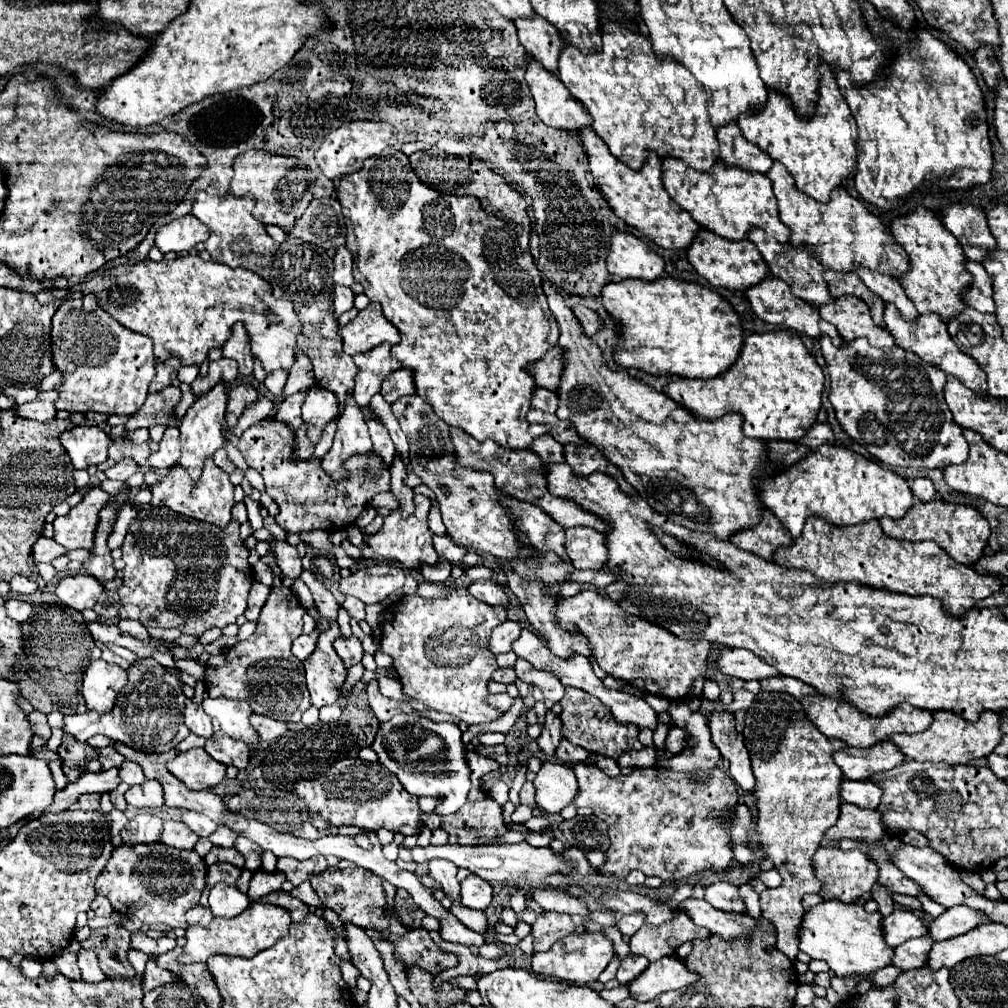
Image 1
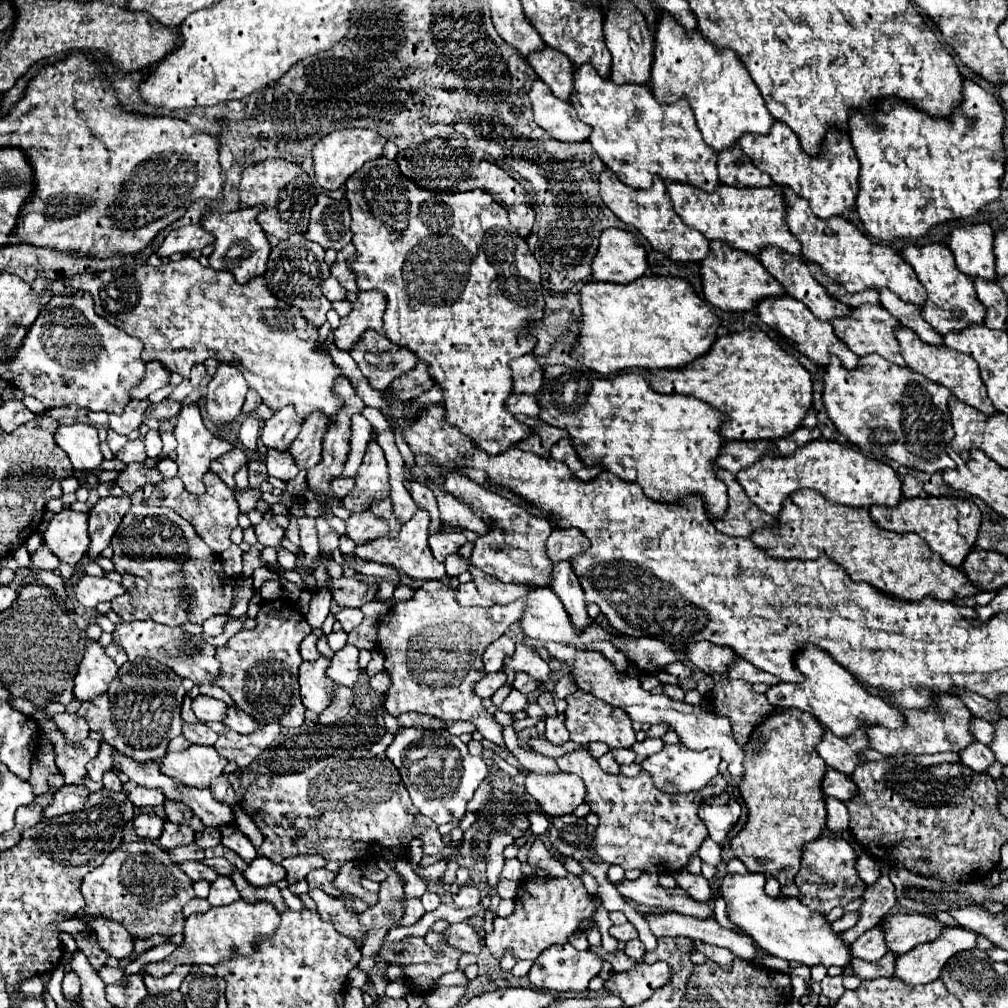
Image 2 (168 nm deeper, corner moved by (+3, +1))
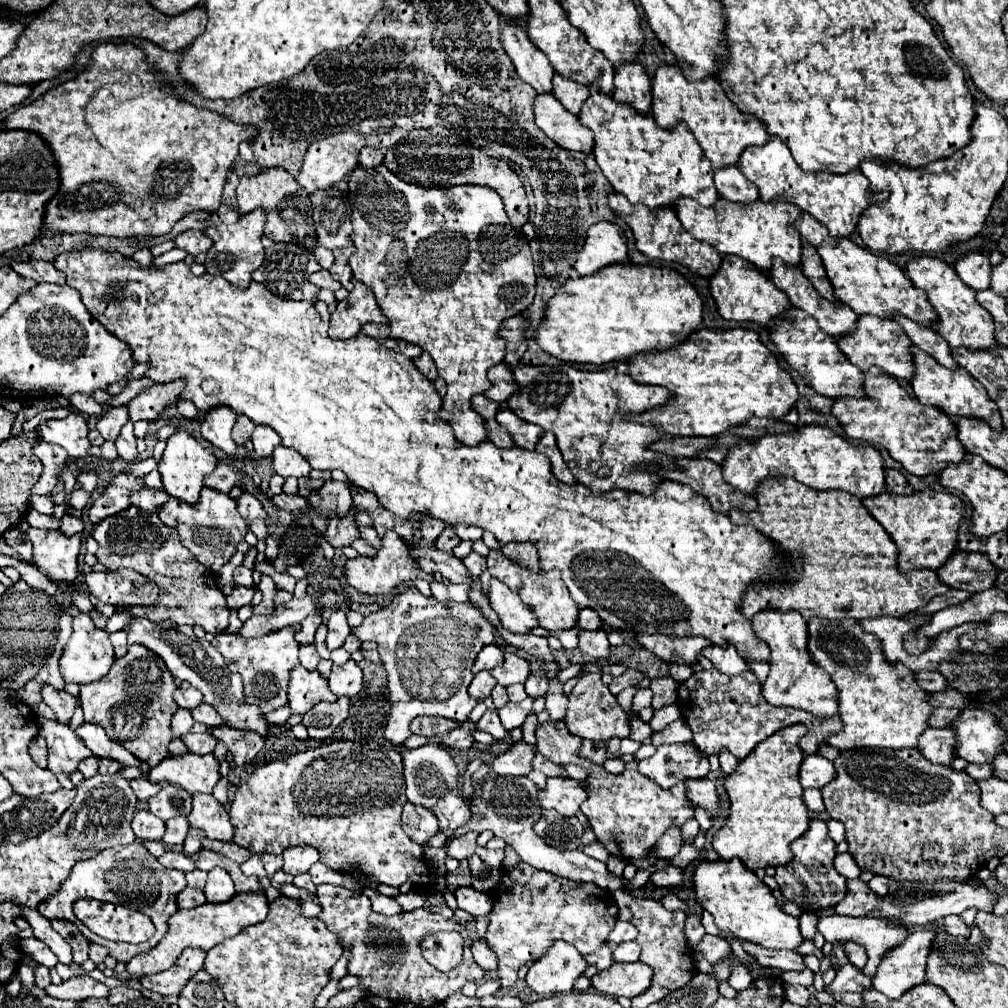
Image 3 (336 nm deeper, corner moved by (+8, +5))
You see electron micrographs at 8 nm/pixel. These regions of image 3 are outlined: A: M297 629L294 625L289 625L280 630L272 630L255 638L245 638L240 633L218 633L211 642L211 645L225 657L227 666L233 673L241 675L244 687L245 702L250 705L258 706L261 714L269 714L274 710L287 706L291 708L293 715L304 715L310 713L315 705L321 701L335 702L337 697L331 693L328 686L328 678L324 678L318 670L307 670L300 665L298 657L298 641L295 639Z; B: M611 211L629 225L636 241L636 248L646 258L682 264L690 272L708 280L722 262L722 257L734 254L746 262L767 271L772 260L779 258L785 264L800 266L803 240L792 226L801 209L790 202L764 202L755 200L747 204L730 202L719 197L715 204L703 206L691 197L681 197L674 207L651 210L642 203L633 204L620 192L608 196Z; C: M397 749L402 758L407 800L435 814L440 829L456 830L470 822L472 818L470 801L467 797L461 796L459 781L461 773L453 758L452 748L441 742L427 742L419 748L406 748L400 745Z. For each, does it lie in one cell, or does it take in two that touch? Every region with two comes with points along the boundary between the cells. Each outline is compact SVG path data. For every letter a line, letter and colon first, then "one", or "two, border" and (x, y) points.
A: two, border (299, 665), (295, 665), (289, 673), (287, 684), (288, 705)
B: two, border (674, 207), (674, 212), (680, 224), (696, 239), (701, 239), (712, 245), (722, 256)
C: one

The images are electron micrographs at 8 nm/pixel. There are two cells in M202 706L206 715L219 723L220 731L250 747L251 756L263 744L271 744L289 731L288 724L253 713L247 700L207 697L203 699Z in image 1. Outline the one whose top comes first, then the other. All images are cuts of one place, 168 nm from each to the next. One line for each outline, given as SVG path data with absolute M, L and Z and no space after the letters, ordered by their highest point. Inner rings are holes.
M207 697L203 699L202 706L206 715L219 723L220 731L231 739L242 740L250 747L251 756L262 748L264 743L251 726L250 717L253 710L247 700Z
M258 713L251 714L250 722L264 744L271 744L276 739L280 739L281 736L285 736L287 731L289 731L288 724L282 724L280 721Z

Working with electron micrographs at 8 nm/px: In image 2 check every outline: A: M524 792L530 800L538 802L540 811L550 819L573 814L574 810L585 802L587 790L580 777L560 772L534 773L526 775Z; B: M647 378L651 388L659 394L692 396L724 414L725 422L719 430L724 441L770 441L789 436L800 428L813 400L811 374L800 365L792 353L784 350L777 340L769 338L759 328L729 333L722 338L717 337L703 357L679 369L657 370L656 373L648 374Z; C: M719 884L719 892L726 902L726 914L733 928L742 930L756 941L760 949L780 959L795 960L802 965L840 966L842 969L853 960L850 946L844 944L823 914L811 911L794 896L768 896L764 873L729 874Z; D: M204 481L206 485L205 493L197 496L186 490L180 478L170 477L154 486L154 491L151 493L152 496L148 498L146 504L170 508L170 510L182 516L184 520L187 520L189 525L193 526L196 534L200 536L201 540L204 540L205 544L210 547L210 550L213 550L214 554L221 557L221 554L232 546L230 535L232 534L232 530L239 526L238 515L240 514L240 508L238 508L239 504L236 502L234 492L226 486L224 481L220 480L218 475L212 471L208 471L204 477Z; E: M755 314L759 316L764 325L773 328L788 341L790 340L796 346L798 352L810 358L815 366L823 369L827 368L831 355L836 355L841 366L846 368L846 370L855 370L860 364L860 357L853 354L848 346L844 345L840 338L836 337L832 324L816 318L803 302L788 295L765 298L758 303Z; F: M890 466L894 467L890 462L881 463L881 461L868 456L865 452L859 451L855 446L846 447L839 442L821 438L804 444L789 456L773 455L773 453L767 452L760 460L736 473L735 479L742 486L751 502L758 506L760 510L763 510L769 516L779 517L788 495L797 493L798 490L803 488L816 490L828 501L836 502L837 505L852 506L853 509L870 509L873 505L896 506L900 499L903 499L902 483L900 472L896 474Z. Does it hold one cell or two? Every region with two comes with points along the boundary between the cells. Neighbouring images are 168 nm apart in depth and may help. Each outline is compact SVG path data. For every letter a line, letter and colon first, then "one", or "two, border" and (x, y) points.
A: one
B: one
C: one
D: one
E: one
F: one

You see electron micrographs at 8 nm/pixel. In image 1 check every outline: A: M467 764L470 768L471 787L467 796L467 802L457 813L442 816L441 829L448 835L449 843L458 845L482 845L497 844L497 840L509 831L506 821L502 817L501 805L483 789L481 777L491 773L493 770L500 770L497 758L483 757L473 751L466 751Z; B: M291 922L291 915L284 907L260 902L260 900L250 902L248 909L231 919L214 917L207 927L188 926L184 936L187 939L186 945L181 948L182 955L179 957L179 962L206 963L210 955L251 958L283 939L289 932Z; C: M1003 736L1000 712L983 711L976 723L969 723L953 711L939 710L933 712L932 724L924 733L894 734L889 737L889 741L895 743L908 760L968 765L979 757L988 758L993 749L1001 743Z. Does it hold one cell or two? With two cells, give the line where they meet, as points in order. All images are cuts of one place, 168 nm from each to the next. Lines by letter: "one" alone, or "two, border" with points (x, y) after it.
A: one
B: one
C: one

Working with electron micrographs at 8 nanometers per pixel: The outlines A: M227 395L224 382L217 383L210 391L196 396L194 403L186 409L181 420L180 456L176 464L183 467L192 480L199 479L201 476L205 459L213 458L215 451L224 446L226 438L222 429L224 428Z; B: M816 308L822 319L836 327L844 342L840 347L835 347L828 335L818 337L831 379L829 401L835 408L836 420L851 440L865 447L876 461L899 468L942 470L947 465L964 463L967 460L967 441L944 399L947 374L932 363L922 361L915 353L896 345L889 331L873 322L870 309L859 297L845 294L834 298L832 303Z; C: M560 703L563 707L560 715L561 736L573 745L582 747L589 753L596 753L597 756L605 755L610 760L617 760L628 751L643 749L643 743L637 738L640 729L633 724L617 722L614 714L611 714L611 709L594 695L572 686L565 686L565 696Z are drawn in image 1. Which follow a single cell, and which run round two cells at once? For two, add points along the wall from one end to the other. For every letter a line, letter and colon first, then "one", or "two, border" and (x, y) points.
A: one
B: two, border (844, 342), (856, 337), (865, 337), (871, 345), (879, 348), (886, 349), (895, 345)
C: one

